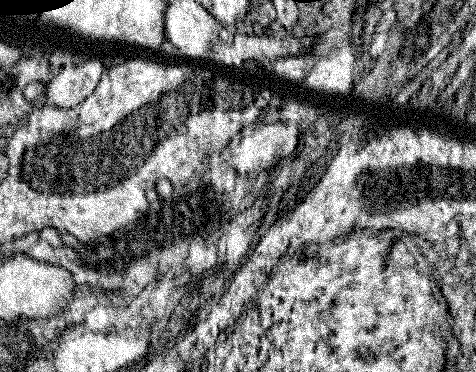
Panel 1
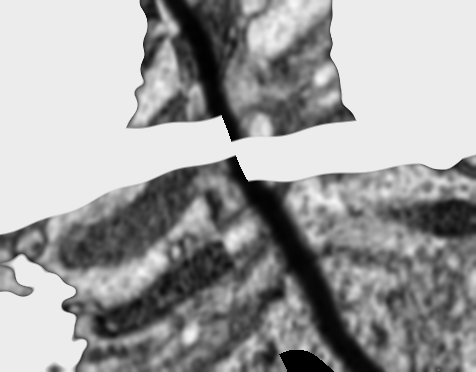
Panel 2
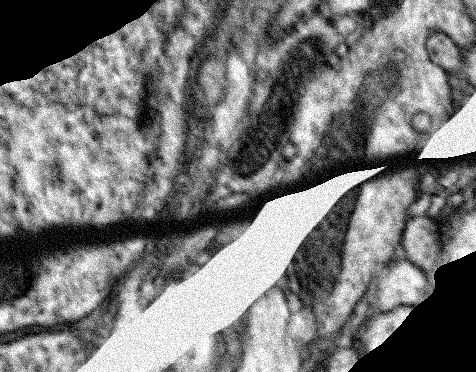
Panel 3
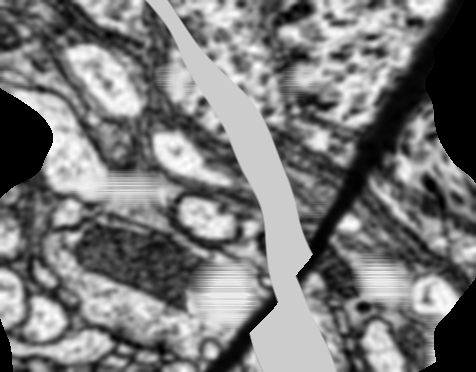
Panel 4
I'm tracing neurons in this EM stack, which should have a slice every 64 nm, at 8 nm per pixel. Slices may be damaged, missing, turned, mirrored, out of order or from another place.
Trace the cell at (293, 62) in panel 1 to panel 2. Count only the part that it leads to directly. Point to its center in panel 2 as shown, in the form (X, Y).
(252, 0)

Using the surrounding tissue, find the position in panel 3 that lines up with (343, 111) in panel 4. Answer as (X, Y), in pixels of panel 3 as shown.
(134, 186)

